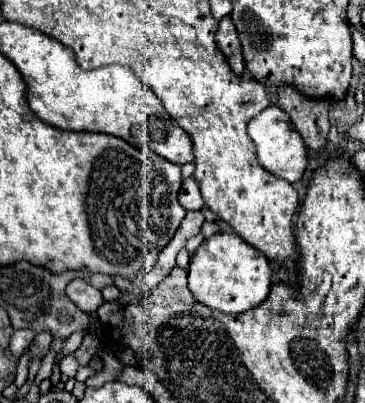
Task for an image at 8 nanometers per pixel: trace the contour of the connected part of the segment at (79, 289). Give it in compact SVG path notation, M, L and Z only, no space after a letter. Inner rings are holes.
M73 279L69 285L67 285L67 297L83 311L83 313L89 313L89 315L95 315L97 313L97 307L103 305L103 297L101 297L101 291L91 287L87 281L83 279Z

